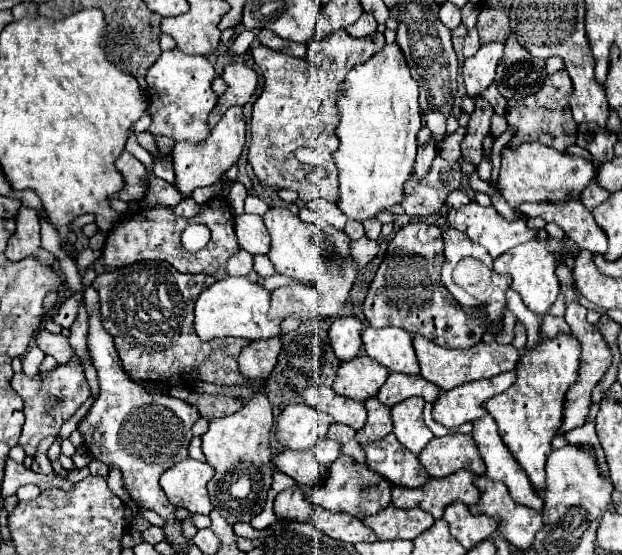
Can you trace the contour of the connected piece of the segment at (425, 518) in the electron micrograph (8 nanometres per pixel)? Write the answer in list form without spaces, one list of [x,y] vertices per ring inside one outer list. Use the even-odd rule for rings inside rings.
[[[394,505],[382,509],[376,515],[364,519],[368,527],[378,535],[378,539],[414,539],[428,527],[432,527],[434,517],[422,509],[402,511]]]

